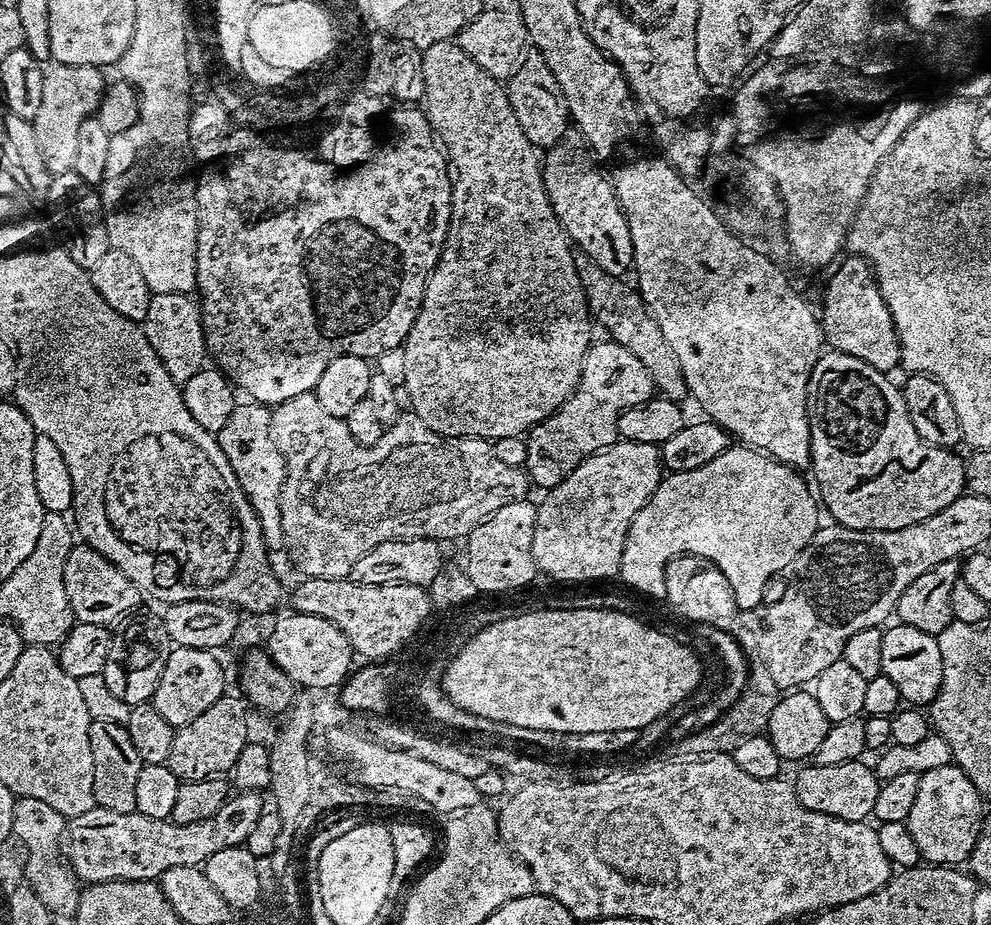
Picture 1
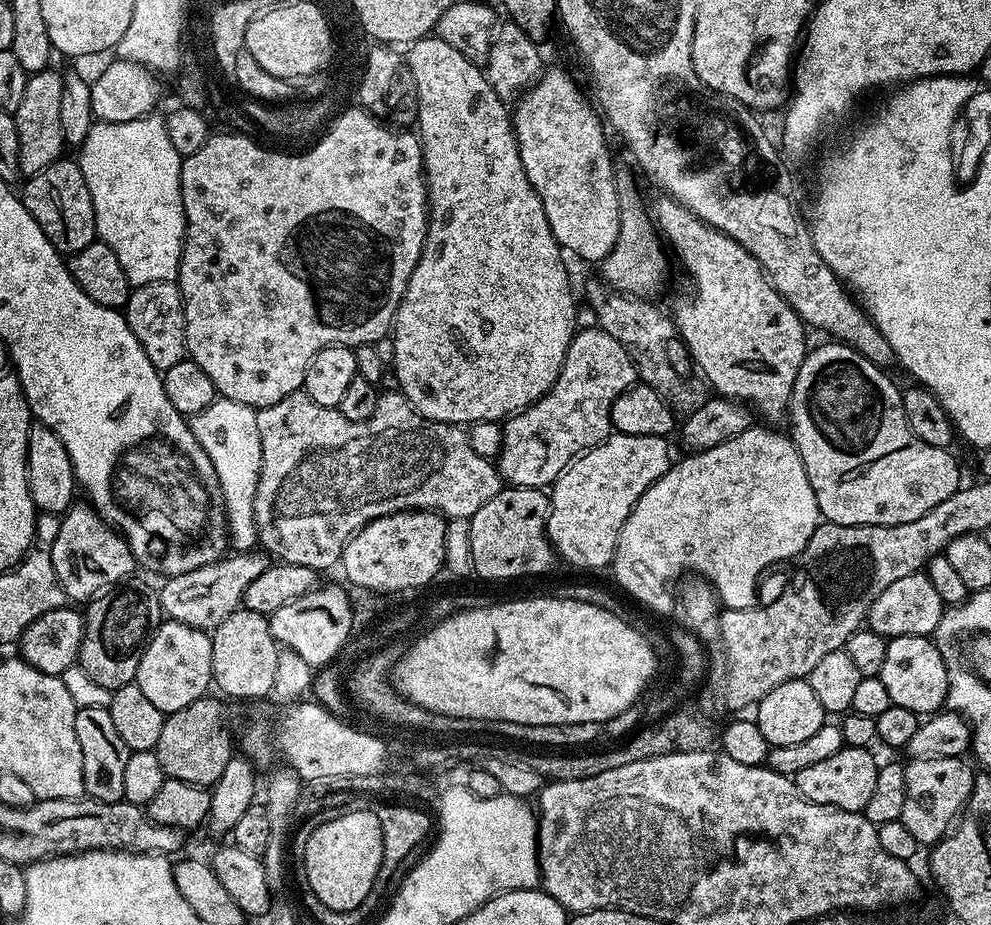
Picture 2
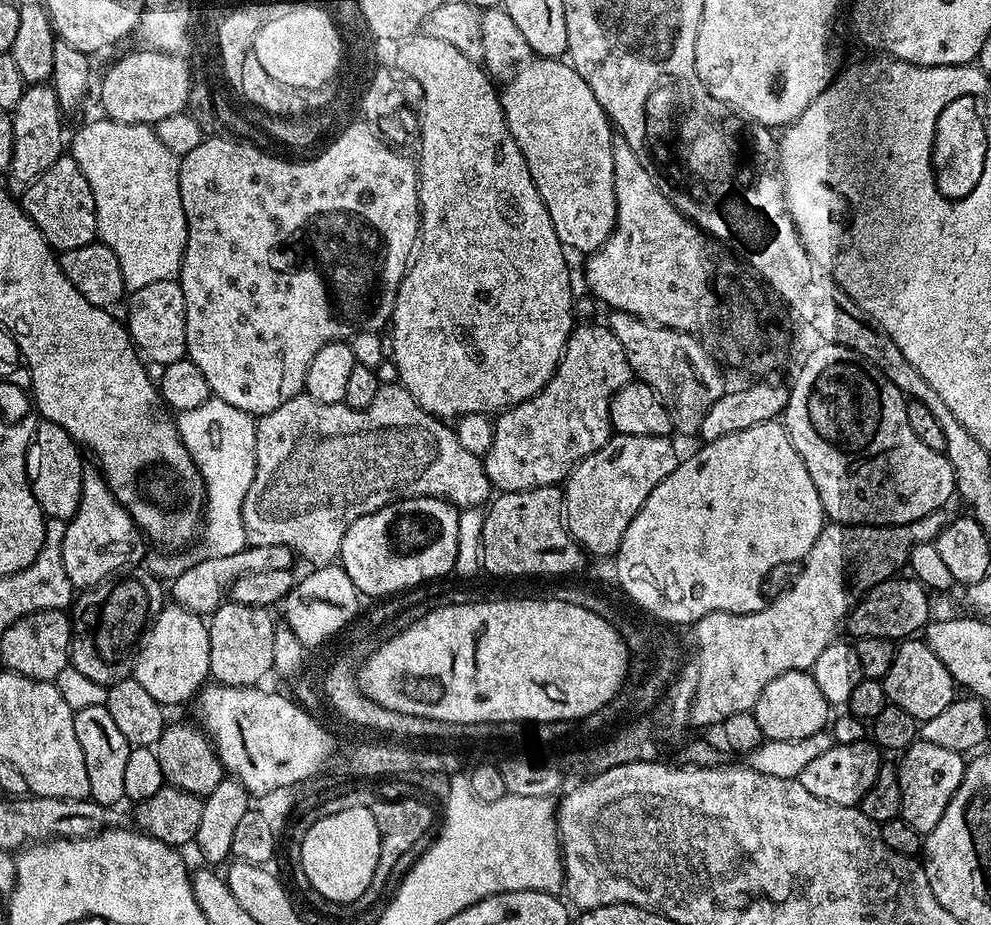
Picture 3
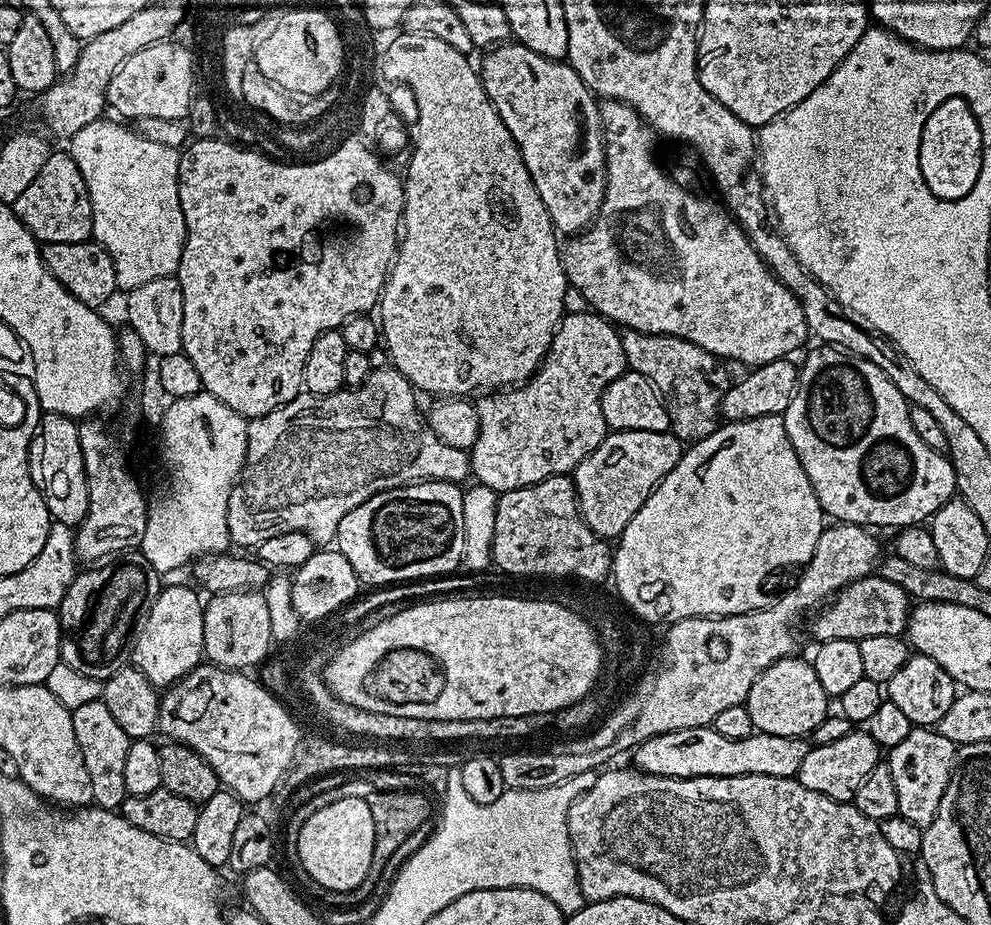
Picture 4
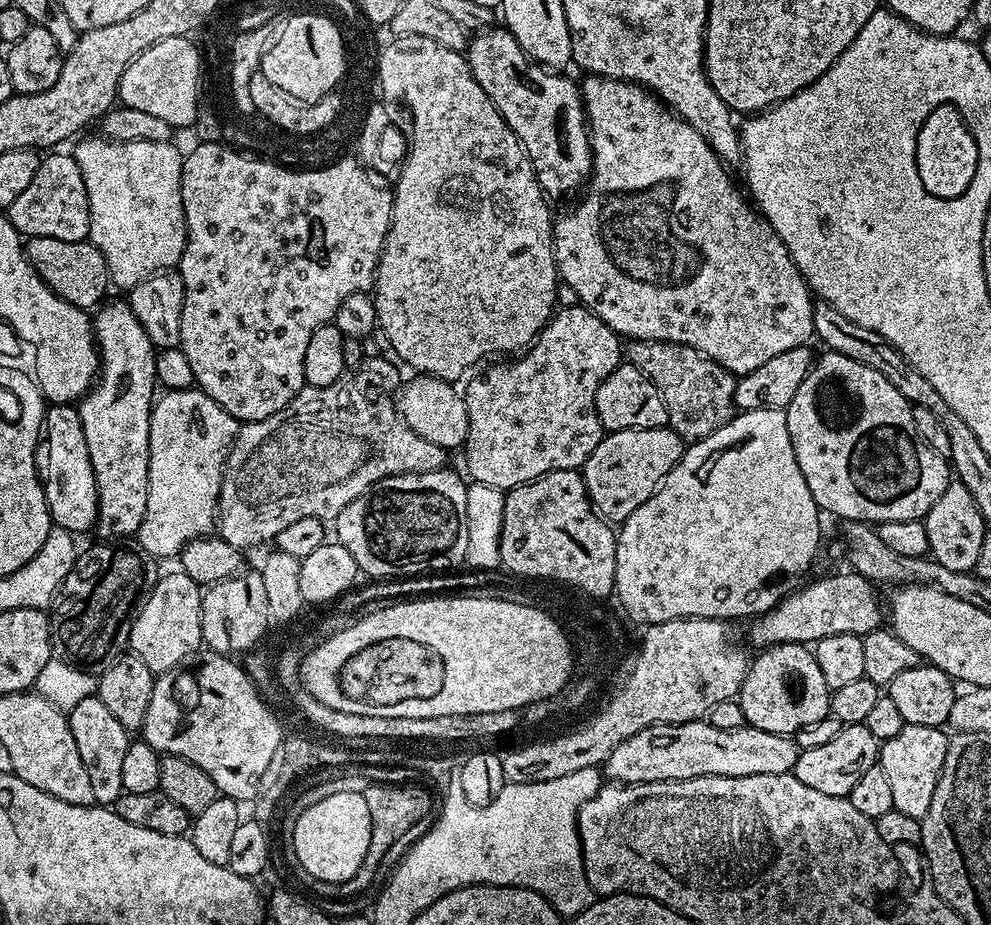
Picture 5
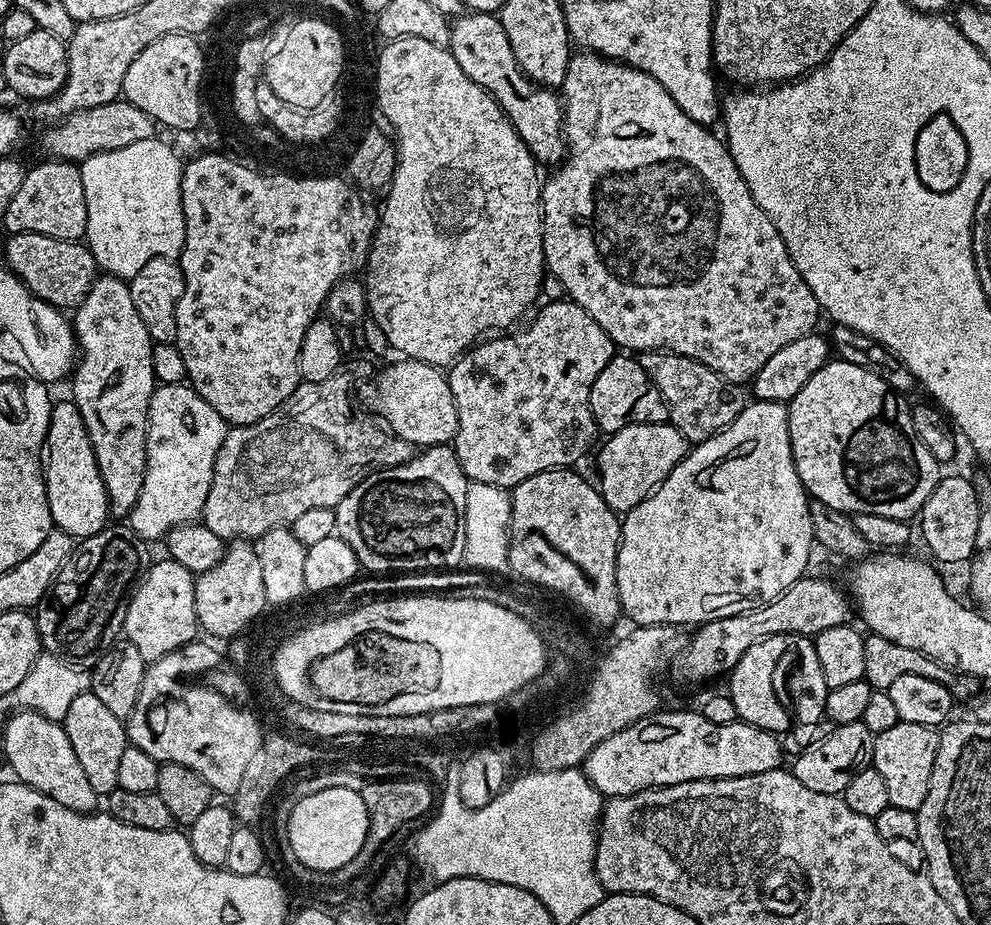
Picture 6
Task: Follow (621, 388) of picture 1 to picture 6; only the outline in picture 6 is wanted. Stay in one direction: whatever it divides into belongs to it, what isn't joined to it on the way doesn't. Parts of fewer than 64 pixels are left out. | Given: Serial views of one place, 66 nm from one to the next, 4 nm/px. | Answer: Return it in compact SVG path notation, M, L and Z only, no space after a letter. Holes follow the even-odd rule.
M567 298L543 306L545 308L525 332L517 336L500 334L485 339L469 348L447 369L450 394L454 394L458 418L454 447L469 481L511 490L518 482L542 474L542 470L575 465L575 460L587 454L592 439L598 436L588 405L590 386L594 386L594 378L602 374L602 366L613 358L612 339L602 326L598 326L598 322L594 322L594 318L590 318L590 314L586 314L586 310L582 310L582 306Z

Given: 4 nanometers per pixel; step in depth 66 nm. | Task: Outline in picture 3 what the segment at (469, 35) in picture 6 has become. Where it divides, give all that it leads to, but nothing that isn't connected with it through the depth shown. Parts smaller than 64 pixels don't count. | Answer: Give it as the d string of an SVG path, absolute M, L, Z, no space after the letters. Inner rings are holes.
M529 58L511 73L512 81L505 88L499 89L500 105L508 123L510 134L514 142L518 142L518 150L522 150L522 158L526 158L526 166L530 170L530 178L534 178L534 186L550 214L550 222L554 222L554 234L558 234L561 244L565 249L583 254L598 251L604 245L606 238L611 234L613 225L616 224L616 191L614 190L614 162L612 161L612 142L614 139L614 125L607 114L598 106L598 98L594 98L594 90L582 82L579 74L572 69L571 64L560 58Z

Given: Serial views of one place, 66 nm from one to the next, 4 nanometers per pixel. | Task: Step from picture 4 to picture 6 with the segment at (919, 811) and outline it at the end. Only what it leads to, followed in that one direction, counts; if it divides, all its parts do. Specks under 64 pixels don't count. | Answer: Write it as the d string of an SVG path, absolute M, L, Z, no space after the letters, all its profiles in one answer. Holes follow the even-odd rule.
M900 720L890 730L875 733L872 742L871 767L882 774L882 782L886 785L886 794L890 794L890 804L898 806L898 810L915 812L926 802L926 794L930 790L930 774L934 770L934 758L938 754L940 732L930 726L922 726L918 722Z

